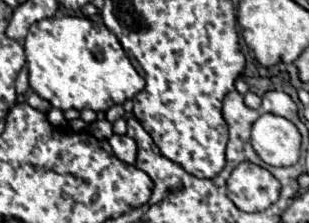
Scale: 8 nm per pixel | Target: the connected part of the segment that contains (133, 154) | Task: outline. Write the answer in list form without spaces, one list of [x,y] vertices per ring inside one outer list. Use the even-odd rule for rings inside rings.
[[[113,135],[109,139],[111,147],[113,147],[113,153],[123,161],[123,163],[129,163],[129,165],[135,165],[137,161],[137,143],[133,143],[131,137],[127,135]]]

